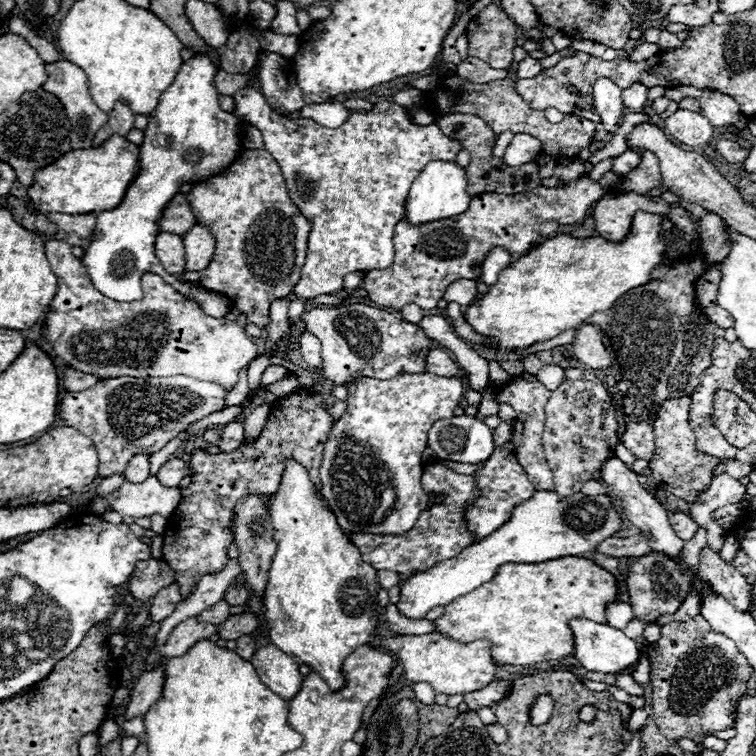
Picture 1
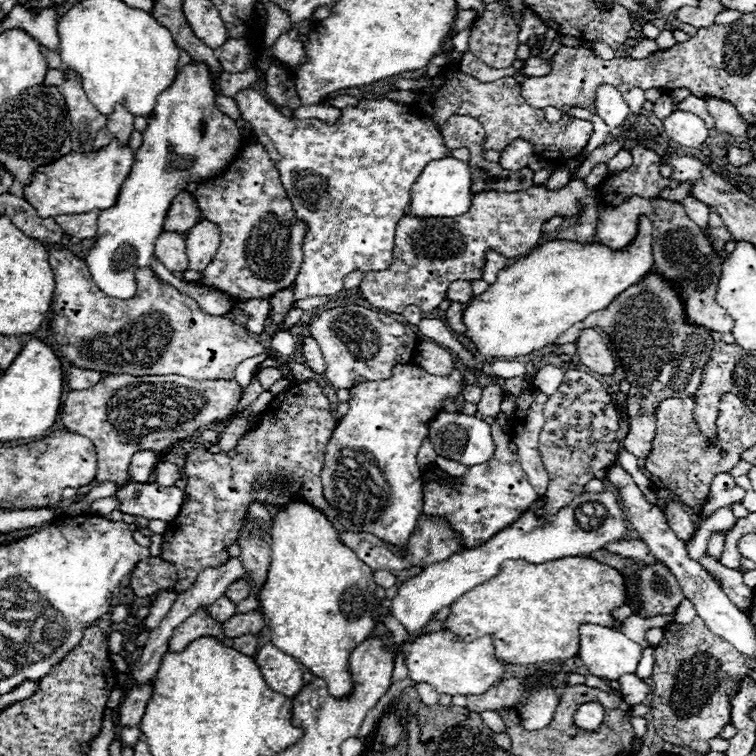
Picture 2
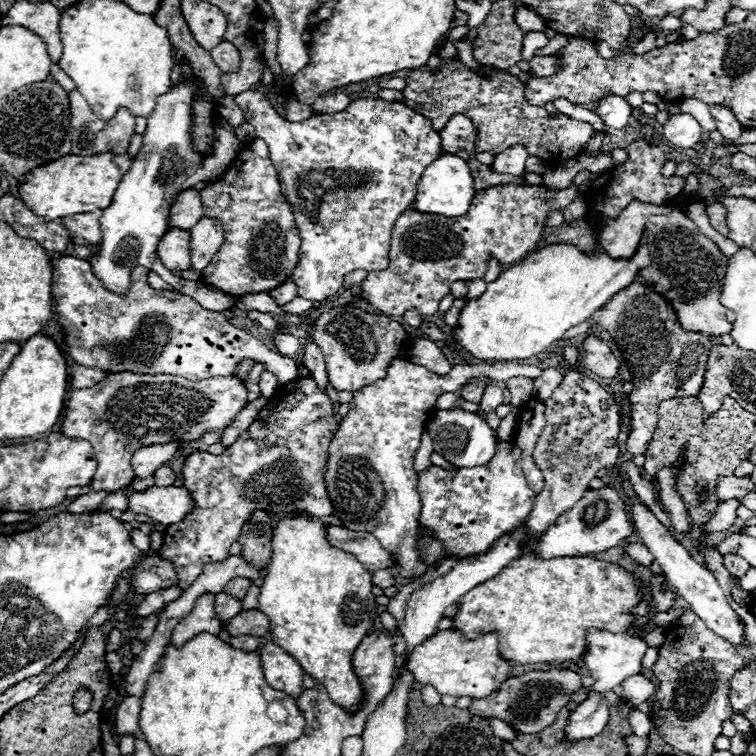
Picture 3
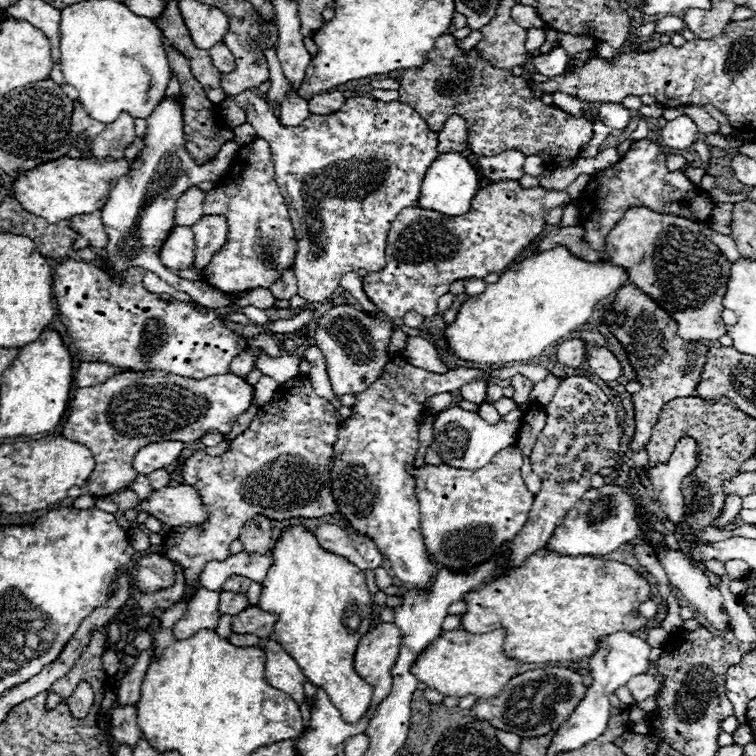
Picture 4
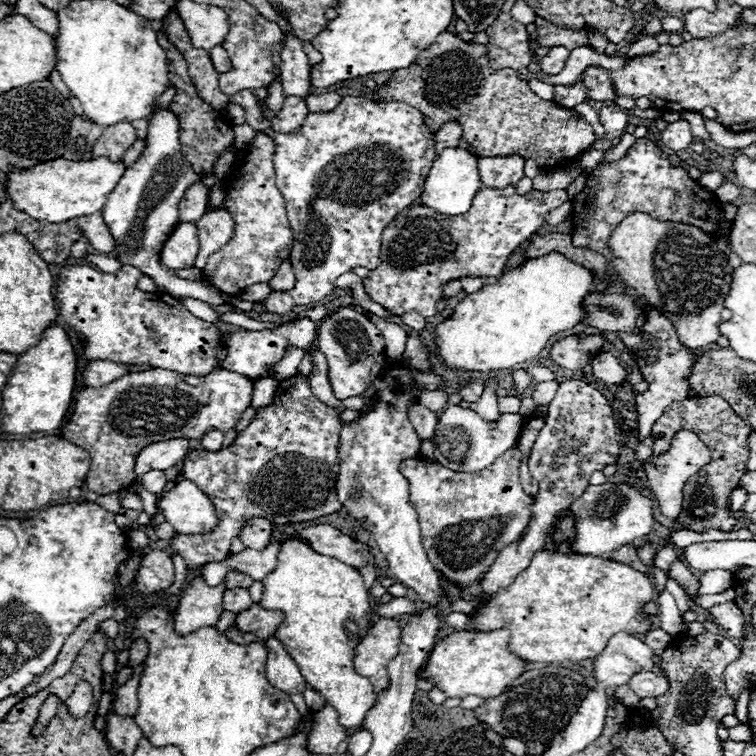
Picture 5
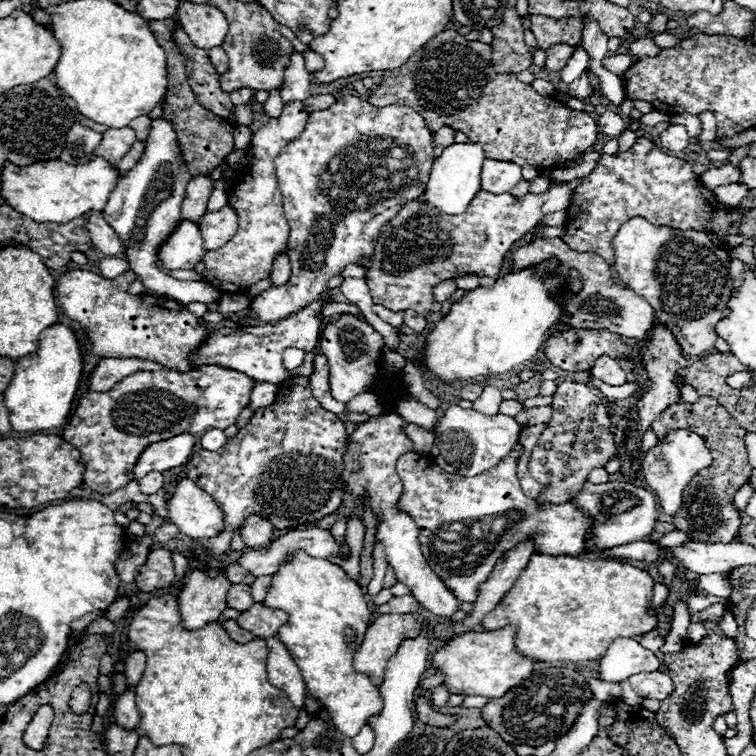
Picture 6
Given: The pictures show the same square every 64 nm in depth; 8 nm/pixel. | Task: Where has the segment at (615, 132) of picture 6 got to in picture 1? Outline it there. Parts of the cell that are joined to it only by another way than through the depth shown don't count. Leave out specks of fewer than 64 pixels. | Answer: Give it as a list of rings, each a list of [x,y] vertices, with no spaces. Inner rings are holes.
[[[600,78],[594,84],[594,110],[600,116],[601,123],[604,124],[606,130],[613,129],[622,122],[624,116],[624,102],[620,96],[620,88],[608,80],[608,78]]]

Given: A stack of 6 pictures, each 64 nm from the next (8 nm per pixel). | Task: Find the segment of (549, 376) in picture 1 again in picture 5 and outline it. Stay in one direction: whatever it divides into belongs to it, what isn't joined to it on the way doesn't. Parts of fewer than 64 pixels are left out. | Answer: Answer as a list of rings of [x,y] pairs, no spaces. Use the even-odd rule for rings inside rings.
[[[556,380],[540,382],[540,384],[536,386],[536,390],[534,390],[534,400],[536,400],[538,404],[542,404],[542,406],[548,406],[550,400],[554,398],[556,390],[558,390],[558,382],[556,382]]]

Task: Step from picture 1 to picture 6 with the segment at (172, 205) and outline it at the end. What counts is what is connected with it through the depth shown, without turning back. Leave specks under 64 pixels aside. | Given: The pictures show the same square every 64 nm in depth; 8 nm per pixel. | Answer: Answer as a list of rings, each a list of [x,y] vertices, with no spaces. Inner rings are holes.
[[[194,176],[188,186],[186,186],[186,198],[182,204],[182,220],[190,220],[196,222],[198,218],[202,218],[206,214],[206,202],[212,194],[214,188],[214,180],[212,176]]]

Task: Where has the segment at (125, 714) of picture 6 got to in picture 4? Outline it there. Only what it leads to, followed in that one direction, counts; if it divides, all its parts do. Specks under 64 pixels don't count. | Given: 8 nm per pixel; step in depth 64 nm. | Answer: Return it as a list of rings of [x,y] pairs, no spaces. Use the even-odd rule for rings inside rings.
[[[152,648],[148,652],[144,652],[142,656],[138,656],[136,664],[130,668],[130,672],[122,678],[118,692],[116,692],[116,706],[136,706],[136,702],[140,700],[140,686],[148,668],[152,656]]]

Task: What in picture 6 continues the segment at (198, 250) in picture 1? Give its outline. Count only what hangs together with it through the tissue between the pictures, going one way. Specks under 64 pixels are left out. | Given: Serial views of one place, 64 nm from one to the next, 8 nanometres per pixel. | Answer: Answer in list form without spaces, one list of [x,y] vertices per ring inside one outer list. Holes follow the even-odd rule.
[[[224,206],[218,212],[206,212],[206,216],[202,216],[196,224],[202,232],[206,250],[224,246],[238,232],[238,216],[230,206]]]

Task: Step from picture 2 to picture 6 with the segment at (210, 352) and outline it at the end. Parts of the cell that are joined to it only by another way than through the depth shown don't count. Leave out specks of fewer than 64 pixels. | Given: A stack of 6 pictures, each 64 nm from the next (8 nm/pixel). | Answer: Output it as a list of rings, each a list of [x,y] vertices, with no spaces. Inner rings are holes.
[[[70,270],[58,278],[56,284],[56,302],[58,306],[80,326],[86,328],[90,340],[92,340],[92,352],[100,354],[104,358],[146,358],[146,360],[156,360],[164,364],[170,370],[192,370],[188,364],[188,354],[200,346],[200,342],[208,336],[208,328],[192,314],[188,312],[182,304],[176,304],[166,298],[154,298],[146,294],[128,294],[126,288],[136,280],[134,272],[128,270],[124,276],[118,276],[116,280],[102,278],[96,272],[90,270]],[[288,348],[284,350],[284,366],[286,370],[294,370],[304,362],[304,352],[300,352],[298,348]]]

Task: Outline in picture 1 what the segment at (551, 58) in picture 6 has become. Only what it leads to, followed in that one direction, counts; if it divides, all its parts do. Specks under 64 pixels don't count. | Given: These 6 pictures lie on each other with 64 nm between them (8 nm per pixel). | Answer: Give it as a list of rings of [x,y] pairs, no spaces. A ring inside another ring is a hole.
[[[528,56],[526,60],[522,60],[522,62],[518,64],[518,68],[516,68],[516,76],[518,76],[518,78],[534,78],[534,76],[538,76],[542,70],[544,70],[544,68],[542,68],[540,60]]]

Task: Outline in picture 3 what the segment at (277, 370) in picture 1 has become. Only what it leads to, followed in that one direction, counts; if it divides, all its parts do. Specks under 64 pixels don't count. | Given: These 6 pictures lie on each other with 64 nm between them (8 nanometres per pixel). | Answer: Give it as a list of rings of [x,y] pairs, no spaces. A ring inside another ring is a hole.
[[[262,372],[258,386],[260,386],[260,394],[262,394],[264,398],[270,398],[270,396],[274,394],[274,390],[276,390],[278,382],[276,382],[276,378],[274,378],[274,376],[270,376],[270,372]]]

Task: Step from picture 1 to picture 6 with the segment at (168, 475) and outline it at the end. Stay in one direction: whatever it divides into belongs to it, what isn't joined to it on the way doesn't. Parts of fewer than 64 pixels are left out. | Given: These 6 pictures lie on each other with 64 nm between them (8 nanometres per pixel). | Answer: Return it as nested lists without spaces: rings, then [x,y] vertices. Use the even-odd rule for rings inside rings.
[[[152,472],[152,476],[144,476],[144,480],[140,480],[142,494],[156,494],[162,488],[164,488],[164,476],[160,472]]]

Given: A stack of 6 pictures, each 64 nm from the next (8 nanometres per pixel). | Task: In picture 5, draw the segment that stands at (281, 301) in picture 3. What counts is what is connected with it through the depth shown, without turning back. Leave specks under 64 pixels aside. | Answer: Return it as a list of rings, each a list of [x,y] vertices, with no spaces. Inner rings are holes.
[[[282,260],[276,276],[270,280],[272,290],[290,290],[294,286],[294,270],[288,260]]]

